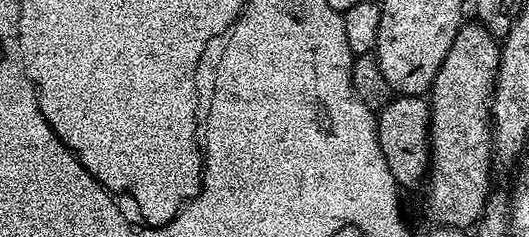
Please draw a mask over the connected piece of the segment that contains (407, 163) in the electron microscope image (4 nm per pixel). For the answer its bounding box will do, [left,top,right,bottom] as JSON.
[376,94,430,187]

